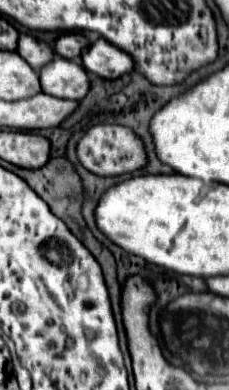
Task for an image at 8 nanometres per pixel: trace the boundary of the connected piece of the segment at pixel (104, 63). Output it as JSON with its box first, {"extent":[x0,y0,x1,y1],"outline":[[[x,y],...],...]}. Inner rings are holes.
{"extent":[80,38,132,78],"outline":[[[104,38],[92,42],[80,56],[82,66],[88,72],[98,74],[100,78],[118,78],[124,72],[132,70],[132,58],[126,52],[120,52],[116,46],[108,44]]]}

